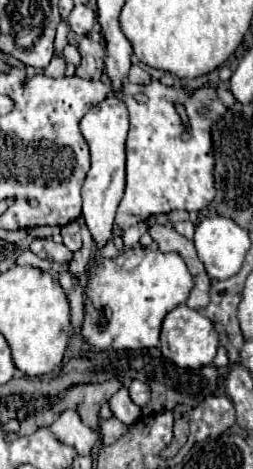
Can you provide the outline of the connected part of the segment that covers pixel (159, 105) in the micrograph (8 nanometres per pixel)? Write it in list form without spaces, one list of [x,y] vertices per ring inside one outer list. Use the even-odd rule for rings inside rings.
[[[150,81],[148,85],[124,83],[122,99],[130,111],[130,131],[126,141],[126,189],[118,207],[116,223],[128,229],[136,223],[146,221],[150,215],[170,213],[174,209],[200,211],[216,195],[214,191],[214,157],[210,125],[226,113],[226,107],[210,87],[196,91],[184,91],[166,87],[160,81]],[[176,105],[186,105],[192,137],[188,141],[180,139],[182,123],[176,113]],[[206,107],[206,115],[198,111]]]

